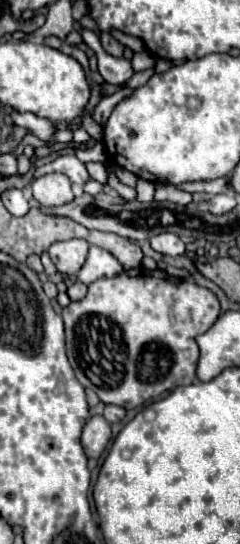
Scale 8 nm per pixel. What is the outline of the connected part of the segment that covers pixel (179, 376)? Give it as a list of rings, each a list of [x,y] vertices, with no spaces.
[[[134,268],[134,270],[126,270],[114,278],[102,278],[98,282],[92,282],[88,286],[88,294],[84,300],[78,302],[70,302],[64,310],[62,310],[62,318],[64,318],[64,326],[66,326],[66,350],[68,350],[68,360],[74,368],[74,374],[78,378],[78,382],[84,388],[90,388],[98,394],[98,398],[104,404],[116,404],[122,406],[126,410],[130,408],[138,408],[142,406],[146,400],[156,398],[168,390],[174,390],[176,386],[186,386],[186,384],[194,384],[196,382],[196,366],[198,366],[198,344],[196,344],[196,336],[204,334],[206,330],[210,330],[210,326],[218,320],[220,316],[220,302],[218,298],[208,290],[202,288],[198,284],[194,284],[192,280],[182,280],[182,278],[174,278],[162,270],[146,270],[146,268]]]

